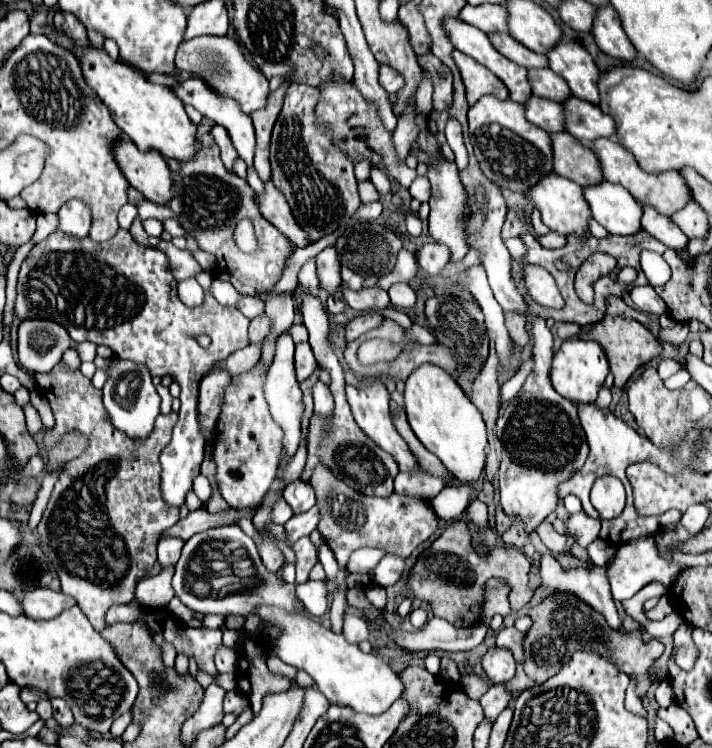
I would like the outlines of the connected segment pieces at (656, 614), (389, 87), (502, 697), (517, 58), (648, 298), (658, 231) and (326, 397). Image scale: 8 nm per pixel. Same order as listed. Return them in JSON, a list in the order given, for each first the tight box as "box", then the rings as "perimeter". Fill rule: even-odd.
[{"box":[646,596,674,620],"perimeter":[[[662,596],[660,602],[658,602],[650,612],[646,612],[646,616],[648,616],[648,620],[662,620],[662,618],[666,618],[672,610],[674,610],[674,606],[672,606],[670,598],[668,598],[668,596]]]},{"box":[380,66,404,92],"perimeter":[[[380,66],[380,84],[384,86],[386,92],[398,92],[400,88],[404,88],[404,76],[400,72],[396,72],[390,66]]]},{"box":[480,686,510,720],"perimeter":[[[490,686],[490,690],[480,698],[480,704],[484,708],[484,716],[496,720],[498,714],[508,706],[510,692],[504,690],[504,686]]]},{"box":[488,34,548,68],"perimeter":[[[488,34],[488,38],[502,56],[506,56],[512,62],[518,62],[524,68],[546,68],[548,66],[548,58],[544,54],[530,52],[526,46],[522,46],[508,34]]]},{"box":[630,286,668,314],"perimeter":[[[634,286],[630,290],[630,298],[634,300],[634,304],[646,312],[646,314],[664,314],[668,308],[666,308],[666,302],[654,292],[652,286]]]},{"box":[642,208,688,252],"perimeter":[[[644,208],[644,216],[642,216],[642,228],[654,236],[656,240],[660,240],[662,244],[666,244],[668,248],[680,252],[686,248],[688,244],[688,236],[666,216],[658,216],[658,212],[654,208]]]},{"box":[314,384,334,418],"perimeter":[[[318,384],[314,386],[314,412],[322,418],[330,418],[330,414],[334,414],[334,400],[332,400],[332,394],[328,390],[326,384]]]}]

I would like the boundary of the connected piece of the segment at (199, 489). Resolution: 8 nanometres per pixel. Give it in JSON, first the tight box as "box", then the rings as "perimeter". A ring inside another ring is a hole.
{"box":[194,474,212,502],"perimeter":[[[200,474],[200,476],[194,480],[194,494],[196,494],[202,502],[206,502],[206,500],[210,498],[210,494],[212,494],[212,486],[210,486],[210,482],[208,482],[206,476]]]}

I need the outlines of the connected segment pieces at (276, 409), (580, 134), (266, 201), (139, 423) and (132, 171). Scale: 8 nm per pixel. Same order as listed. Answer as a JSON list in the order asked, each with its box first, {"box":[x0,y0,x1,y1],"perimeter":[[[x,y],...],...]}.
[{"box":[264,334,302,456],"perimeter":[[[282,334],[276,342],[276,356],[268,372],[268,380],[264,386],[266,400],[270,404],[270,414],[274,414],[274,420],[282,426],[284,430],[284,446],[282,454],[292,456],[300,444],[300,416],[302,416],[302,396],[300,396],[300,386],[296,382],[294,374],[294,342],[288,334]]]},{"box":[564,98,616,144],"perimeter":[[[570,98],[564,104],[566,130],[582,144],[590,144],[598,138],[610,138],[616,132],[614,120],[606,116],[598,106]]]},{"box":[258,182,310,248],"perimeter":[[[266,182],[266,190],[262,196],[258,196],[258,204],[260,204],[260,212],[264,214],[264,218],[270,224],[274,224],[294,246],[304,248],[310,244],[306,232],[294,220],[286,198],[282,196],[282,192],[274,188],[272,182]]]},{"box":[104,358,160,438],"perimeter":[[[112,358],[108,364],[108,380],[104,384],[104,406],[116,428],[122,428],[128,436],[146,438],[160,414],[160,396],[152,384],[150,370],[144,364],[134,364],[130,360]]]},{"box":[114,140,172,204],"perimeter":[[[120,140],[114,146],[116,162],[130,186],[140,190],[150,202],[168,204],[172,200],[172,174],[158,152],[140,152],[132,140]]]}]

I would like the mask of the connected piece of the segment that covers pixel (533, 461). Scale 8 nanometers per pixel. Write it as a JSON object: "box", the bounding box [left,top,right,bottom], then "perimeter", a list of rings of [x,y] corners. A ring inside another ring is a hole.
{"box":[496,318,588,532],"perimeter":[[[542,318],[530,320],[532,326],[532,356],[534,356],[534,370],[526,378],[522,390],[508,402],[500,406],[500,416],[496,424],[496,436],[502,442],[502,452],[500,452],[500,504],[508,516],[522,516],[526,522],[526,530],[532,532],[534,524],[538,520],[544,520],[550,512],[556,510],[558,506],[558,486],[566,482],[570,476],[582,468],[586,456],[588,456],[588,444],[584,430],[578,420],[578,406],[566,398],[562,398],[550,384],[550,364],[554,356],[554,342],[552,342],[552,332],[546,328],[546,322]]]}

